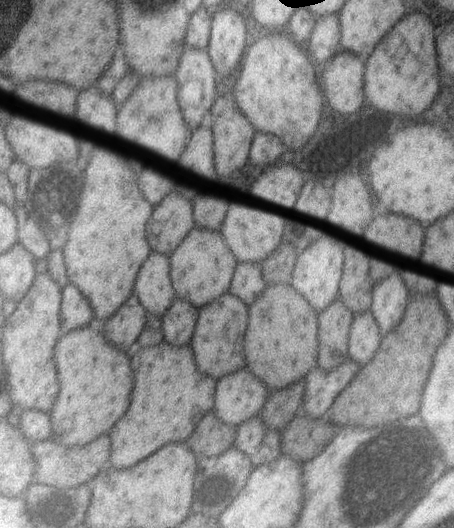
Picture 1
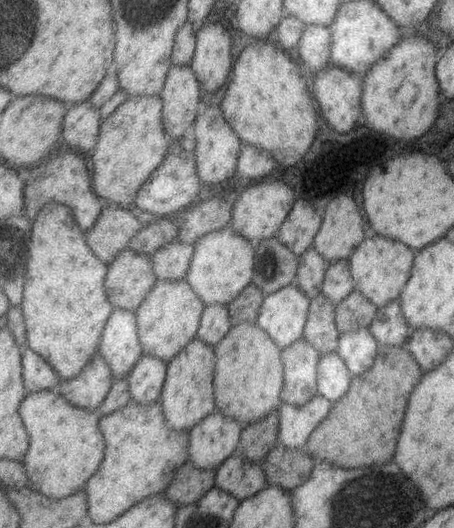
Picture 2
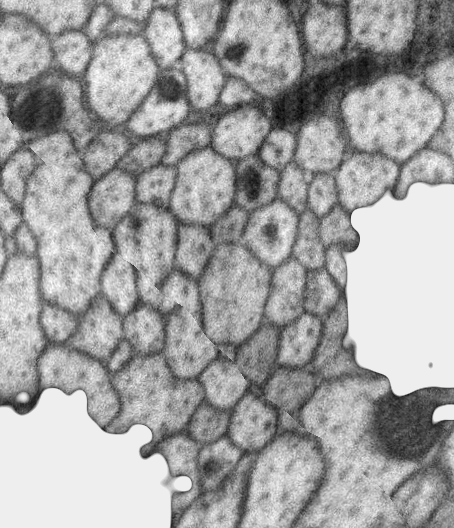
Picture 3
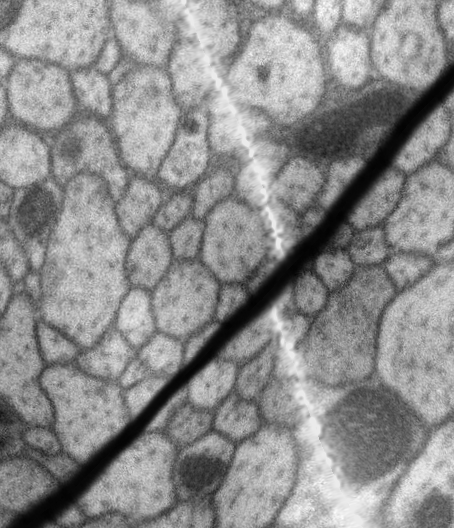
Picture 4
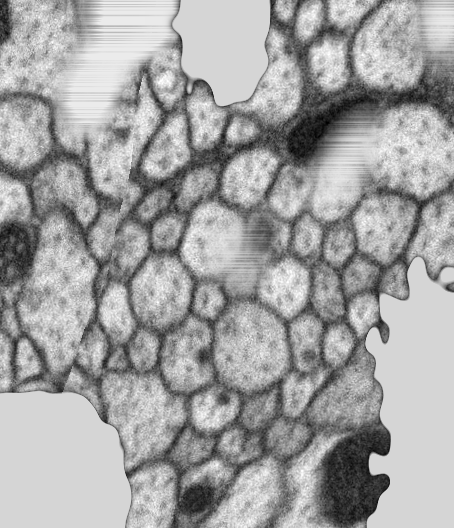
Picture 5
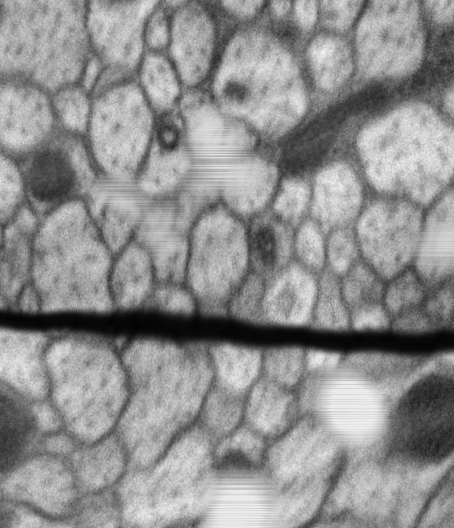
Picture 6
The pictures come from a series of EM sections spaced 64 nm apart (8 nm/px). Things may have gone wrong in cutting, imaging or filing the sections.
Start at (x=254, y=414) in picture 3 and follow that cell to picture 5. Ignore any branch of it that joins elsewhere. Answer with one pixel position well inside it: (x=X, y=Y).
(x=235, y=445)

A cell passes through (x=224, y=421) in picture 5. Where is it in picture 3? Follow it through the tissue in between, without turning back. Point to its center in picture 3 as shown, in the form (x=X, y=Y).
(x=225, y=385)

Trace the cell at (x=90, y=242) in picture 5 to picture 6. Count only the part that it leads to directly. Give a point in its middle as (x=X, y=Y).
(x=122, y=214)

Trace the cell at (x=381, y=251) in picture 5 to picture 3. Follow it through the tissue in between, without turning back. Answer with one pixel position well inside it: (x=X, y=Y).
(x=363, y=185)

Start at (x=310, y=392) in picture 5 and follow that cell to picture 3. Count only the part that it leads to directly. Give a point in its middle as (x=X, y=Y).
(x=296, y=345)

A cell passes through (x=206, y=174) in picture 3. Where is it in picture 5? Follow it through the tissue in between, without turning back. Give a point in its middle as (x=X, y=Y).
(x=212, y=246)

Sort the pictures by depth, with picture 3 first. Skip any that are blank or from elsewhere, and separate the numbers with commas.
3, 6, 4, 2, 1, 5

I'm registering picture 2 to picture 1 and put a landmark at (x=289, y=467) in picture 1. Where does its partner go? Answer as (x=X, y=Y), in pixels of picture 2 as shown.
(x=272, y=499)

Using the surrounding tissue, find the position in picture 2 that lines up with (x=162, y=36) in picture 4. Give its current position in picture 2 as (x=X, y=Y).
(x=161, y=58)

